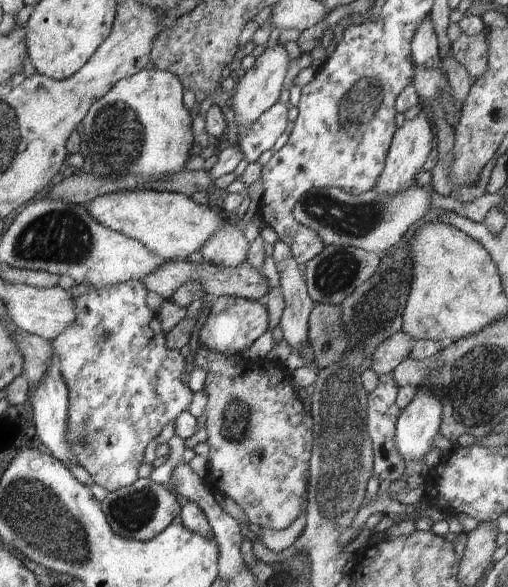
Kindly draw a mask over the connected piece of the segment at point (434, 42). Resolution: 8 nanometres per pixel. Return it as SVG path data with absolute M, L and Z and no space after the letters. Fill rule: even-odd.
M426 18L414 32L411 49L412 58L417 68L426 68L435 70L437 64L440 64L440 53L438 48L438 39L434 26L429 18Z

